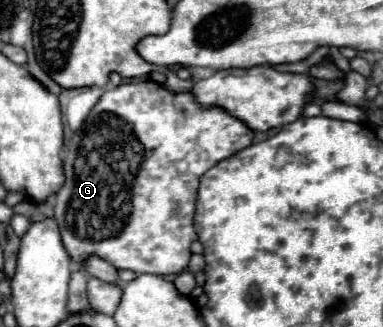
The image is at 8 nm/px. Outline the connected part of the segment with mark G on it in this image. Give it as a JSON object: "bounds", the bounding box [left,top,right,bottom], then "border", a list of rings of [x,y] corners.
{"bounds":[55,80,253,276],"border":[[[141,80],[141,82],[127,82],[121,84],[113,90],[103,92],[103,96],[99,98],[99,102],[93,106],[93,110],[89,112],[87,120],[83,122],[83,126],[75,132],[67,152],[65,152],[65,184],[63,188],[57,192],[57,202],[55,202],[55,220],[59,224],[61,230],[61,240],[63,246],[67,250],[67,254],[71,256],[73,262],[79,264],[79,268],[85,268],[87,258],[97,256],[107,260],[109,264],[113,264],[119,270],[133,270],[137,274],[157,274],[157,276],[171,276],[171,274],[179,274],[189,266],[189,258],[191,258],[191,242],[197,240],[197,232],[195,232],[195,204],[197,204],[197,190],[199,190],[199,180],[201,176],[213,168],[217,162],[221,162],[223,158],[233,156],[235,152],[251,146],[253,142],[253,132],[247,128],[245,122],[241,122],[239,118],[231,116],[229,112],[225,112],[219,106],[203,106],[195,100],[193,92],[177,92],[171,94],[169,90],[161,88],[157,82],[153,80]]]}

